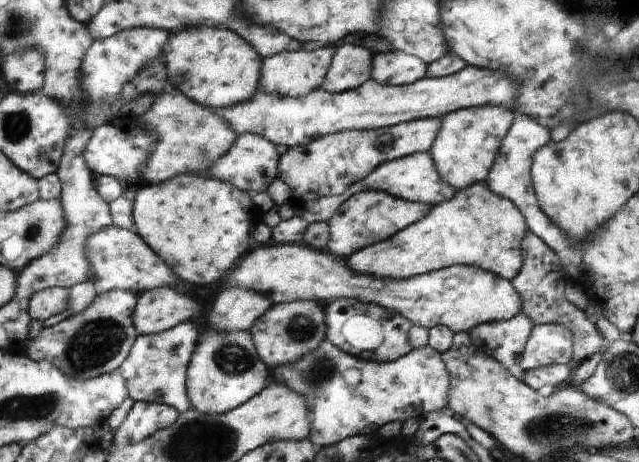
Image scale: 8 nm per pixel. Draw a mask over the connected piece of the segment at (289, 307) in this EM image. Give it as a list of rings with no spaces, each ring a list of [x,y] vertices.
[[[313,300],[272,304],[272,308],[256,321],[248,331],[255,340],[260,359],[268,365],[269,371],[277,366],[293,365],[306,354],[317,350],[325,338],[325,320],[321,306]]]

